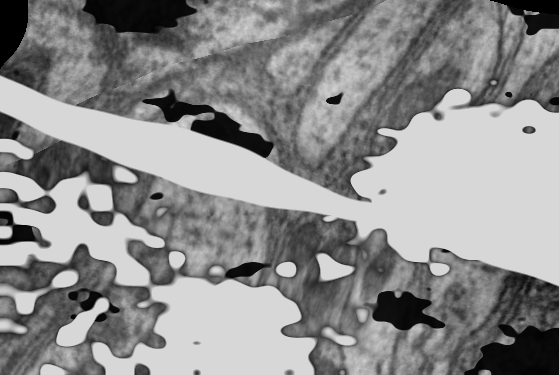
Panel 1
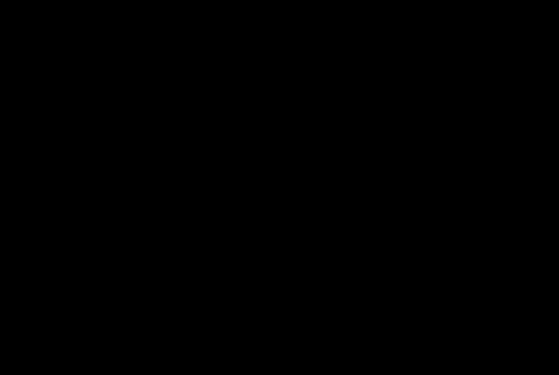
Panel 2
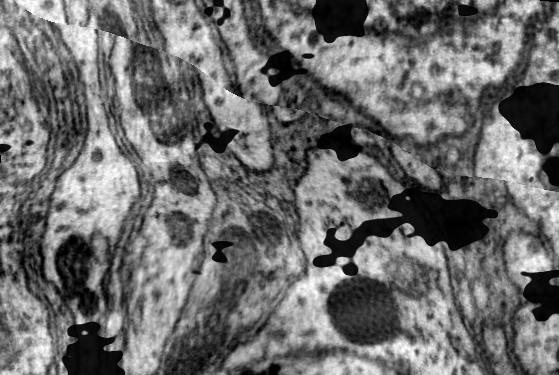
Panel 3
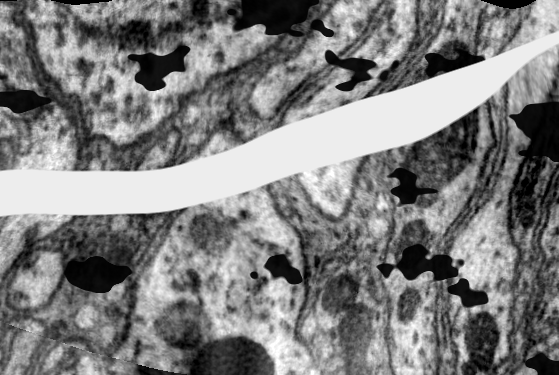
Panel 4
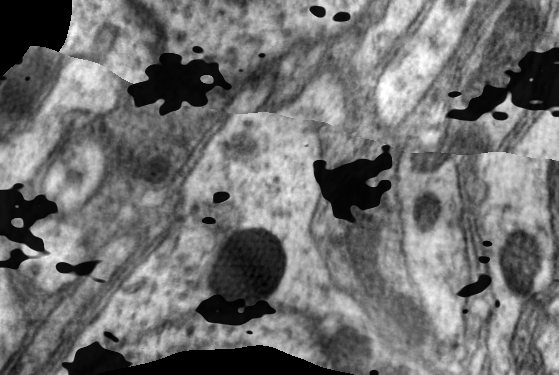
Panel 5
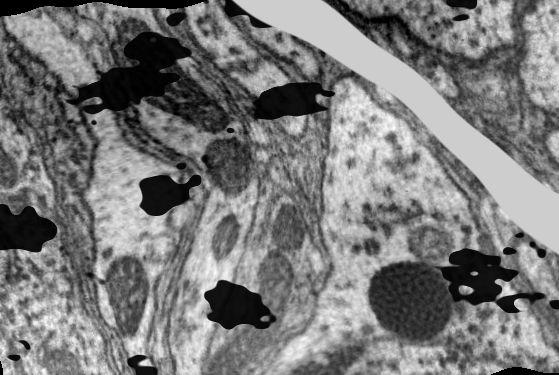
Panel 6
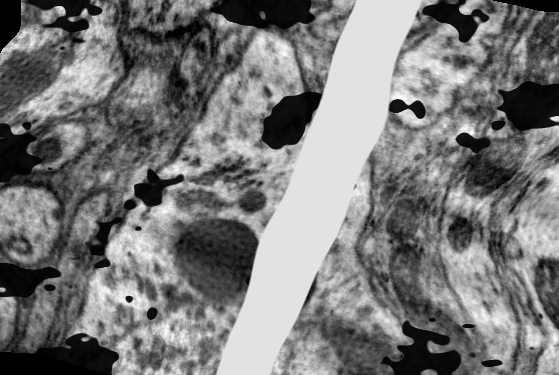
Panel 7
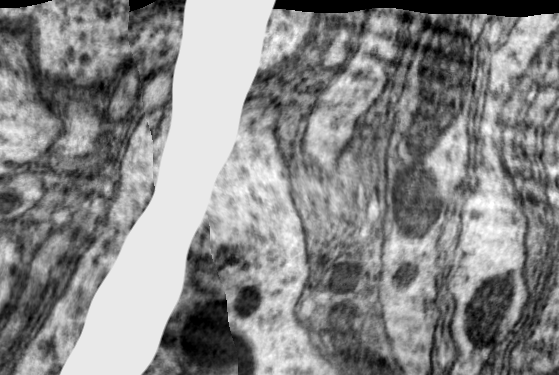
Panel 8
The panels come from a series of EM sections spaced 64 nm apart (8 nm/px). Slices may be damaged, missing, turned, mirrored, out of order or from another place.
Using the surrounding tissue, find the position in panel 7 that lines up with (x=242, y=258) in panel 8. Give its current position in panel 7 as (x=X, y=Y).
(x=246, y=166)

